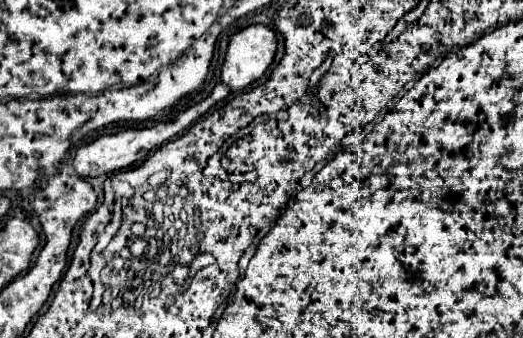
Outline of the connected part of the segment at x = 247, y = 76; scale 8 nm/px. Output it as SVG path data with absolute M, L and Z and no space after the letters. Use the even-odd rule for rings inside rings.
M249 25L235 33L229 41L225 63L221 69L221 81L231 87L231 91L243 91L249 87L253 81L263 77L267 67L273 63L273 57L277 53L277 37L267 25Z

